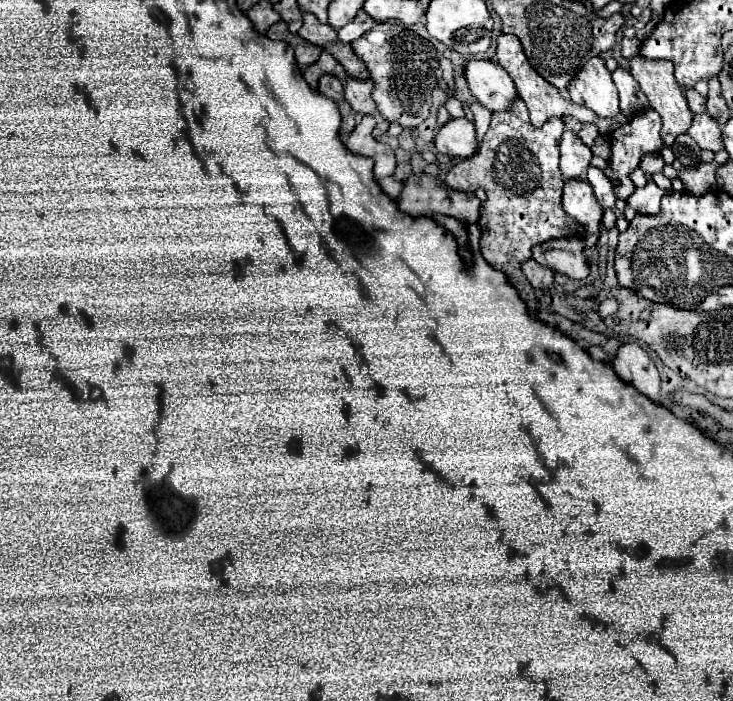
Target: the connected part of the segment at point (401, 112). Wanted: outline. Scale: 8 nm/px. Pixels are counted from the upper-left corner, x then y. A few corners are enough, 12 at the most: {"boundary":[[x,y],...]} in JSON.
{"boundary":[[401,23],[351,45],[389,123],[413,129],[431,113],[439,59]]}

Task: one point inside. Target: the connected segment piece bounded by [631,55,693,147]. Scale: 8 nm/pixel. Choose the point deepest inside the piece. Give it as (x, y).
(655, 78)

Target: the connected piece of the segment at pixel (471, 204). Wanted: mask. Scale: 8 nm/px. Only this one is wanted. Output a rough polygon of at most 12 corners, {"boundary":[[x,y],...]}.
{"boundary":[[409,175],[399,209],[477,223],[475,193],[449,189],[439,177]]}

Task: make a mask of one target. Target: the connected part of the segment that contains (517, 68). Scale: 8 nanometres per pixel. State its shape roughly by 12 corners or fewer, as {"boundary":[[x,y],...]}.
{"boundary":[[499,35],[497,61],[515,81],[533,127],[573,115],[601,135],[627,115],[601,119],[563,99],[525,59],[521,41]]}

